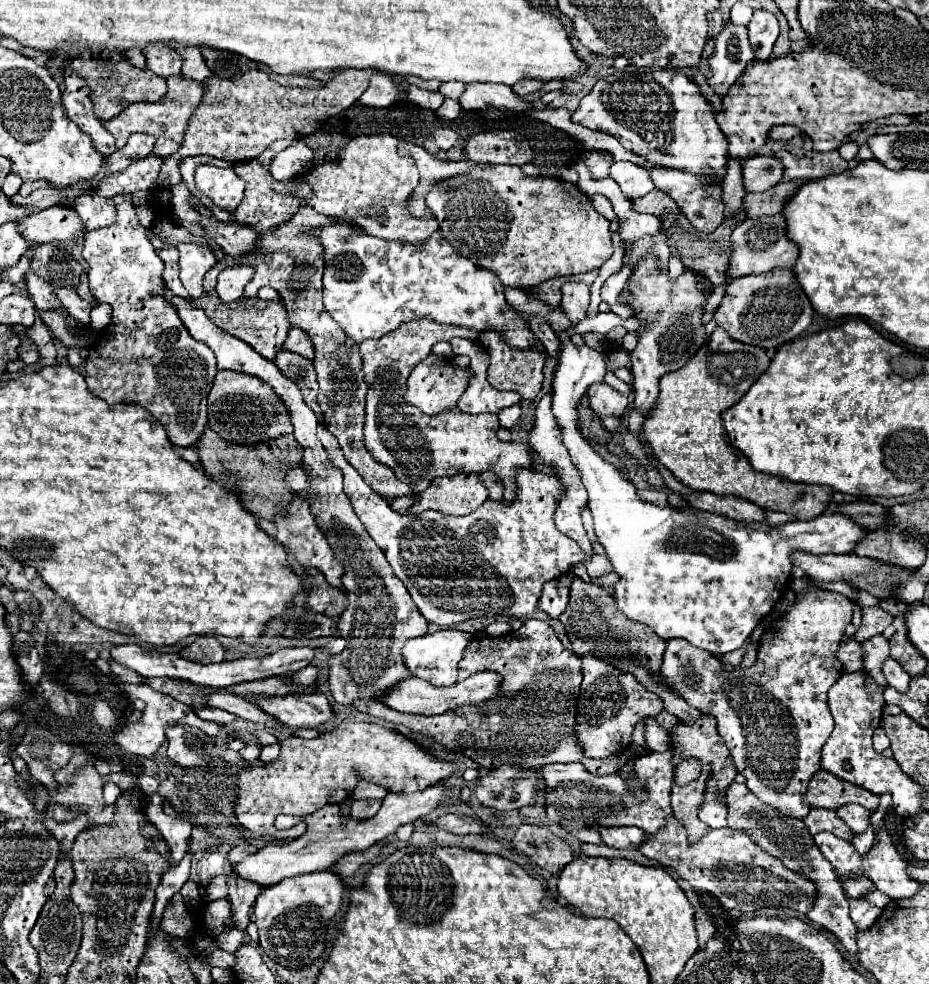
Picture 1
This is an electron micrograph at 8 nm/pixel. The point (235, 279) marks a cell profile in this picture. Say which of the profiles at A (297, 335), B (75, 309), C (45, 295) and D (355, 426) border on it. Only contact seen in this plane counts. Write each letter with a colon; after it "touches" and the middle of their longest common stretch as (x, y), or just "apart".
A: apart
B: apart
C: apart
D: touches (253, 275)

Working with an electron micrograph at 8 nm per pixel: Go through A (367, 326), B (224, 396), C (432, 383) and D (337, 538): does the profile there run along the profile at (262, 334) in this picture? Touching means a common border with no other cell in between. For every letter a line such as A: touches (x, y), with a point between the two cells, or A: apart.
A: apart
B: apart
C: apart
D: touches (229, 332)

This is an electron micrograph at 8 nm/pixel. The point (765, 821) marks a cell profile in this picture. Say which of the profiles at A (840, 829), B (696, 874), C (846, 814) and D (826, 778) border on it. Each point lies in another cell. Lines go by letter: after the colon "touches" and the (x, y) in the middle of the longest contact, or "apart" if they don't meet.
A: touches (807, 828)
B: touches (780, 861)
C: apart
D: apart

